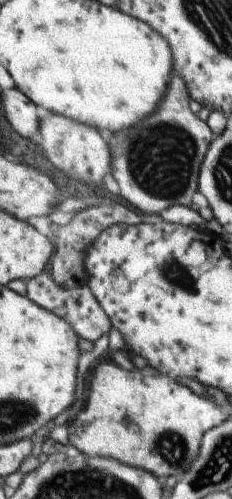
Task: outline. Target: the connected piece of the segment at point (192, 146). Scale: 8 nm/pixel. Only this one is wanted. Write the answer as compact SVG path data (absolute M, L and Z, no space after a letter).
M175 74L173 82L169 84L169 94L165 96L165 102L159 106L159 110L155 110L147 118L141 118L139 126L133 126L125 132L121 130L109 137L113 155L112 176L120 187L120 194L131 206L151 214L161 214L163 210L175 205L190 205L195 192L200 190L201 166L213 140L213 130L191 110L191 94L185 80Z

